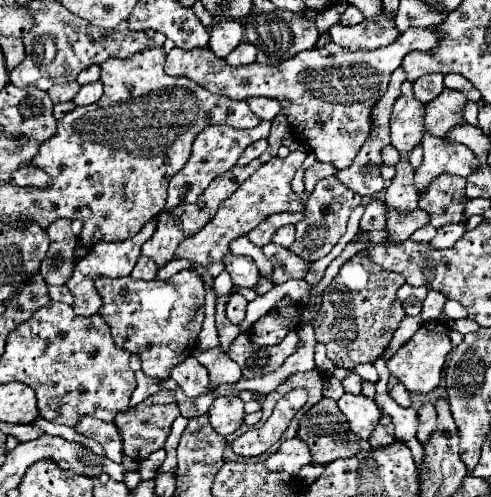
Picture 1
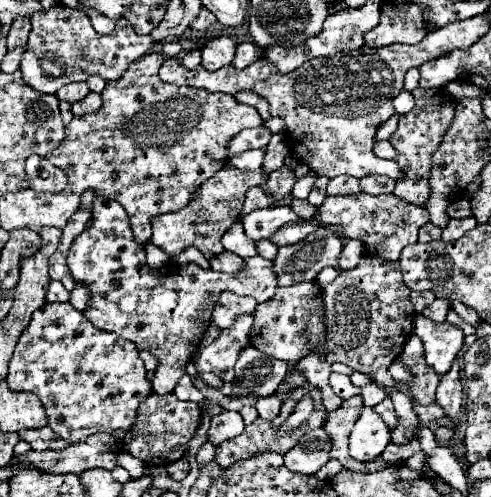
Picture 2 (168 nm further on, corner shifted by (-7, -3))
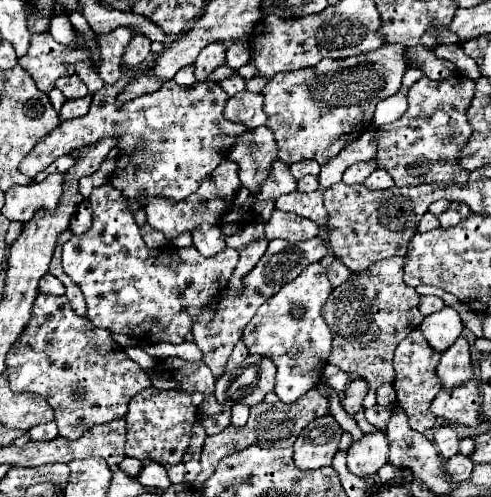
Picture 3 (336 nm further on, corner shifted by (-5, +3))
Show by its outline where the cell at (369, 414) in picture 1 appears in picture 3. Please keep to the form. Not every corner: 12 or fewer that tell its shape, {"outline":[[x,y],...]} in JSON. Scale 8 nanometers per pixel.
{"outline":[[385,430],[363,436],[347,452],[359,478],[377,476],[389,458]]}

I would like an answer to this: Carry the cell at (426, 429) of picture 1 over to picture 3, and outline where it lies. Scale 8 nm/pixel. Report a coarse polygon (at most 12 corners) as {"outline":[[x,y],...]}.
{"outline":[[451,426],[435,430],[443,458],[459,454],[459,438]]}

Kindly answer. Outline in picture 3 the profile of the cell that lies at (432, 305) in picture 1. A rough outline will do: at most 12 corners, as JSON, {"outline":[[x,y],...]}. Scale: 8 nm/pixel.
{"outline":[[423,296],[419,302],[421,314],[441,310],[445,306],[437,296]]}

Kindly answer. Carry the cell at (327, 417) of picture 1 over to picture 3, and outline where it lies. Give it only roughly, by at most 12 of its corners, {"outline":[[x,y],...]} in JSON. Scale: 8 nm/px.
{"outline":[[363,378],[349,382],[343,408],[355,416],[369,392],[369,382]]}

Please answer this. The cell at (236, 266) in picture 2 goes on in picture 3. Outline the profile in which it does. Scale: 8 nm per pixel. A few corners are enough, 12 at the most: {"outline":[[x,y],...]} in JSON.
{"outline":[[203,222],[193,230],[193,246],[213,256],[225,248],[219,224]]}

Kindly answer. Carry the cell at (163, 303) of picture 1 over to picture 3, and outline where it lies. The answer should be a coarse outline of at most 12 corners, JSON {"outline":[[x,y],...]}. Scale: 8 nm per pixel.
{"outline":[[121,190],[91,192],[63,270],[97,328],[181,344],[239,252],[145,248]]}

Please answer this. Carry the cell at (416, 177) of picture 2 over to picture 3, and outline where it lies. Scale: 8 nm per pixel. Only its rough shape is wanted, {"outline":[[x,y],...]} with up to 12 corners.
{"outline":[[419,78],[377,130],[395,186],[465,184],[475,82]]}

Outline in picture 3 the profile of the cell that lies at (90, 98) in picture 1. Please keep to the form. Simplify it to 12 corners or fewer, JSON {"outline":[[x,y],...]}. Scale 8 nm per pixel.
{"outline":[[91,96],[67,100],[59,120],[71,120],[87,114]]}

